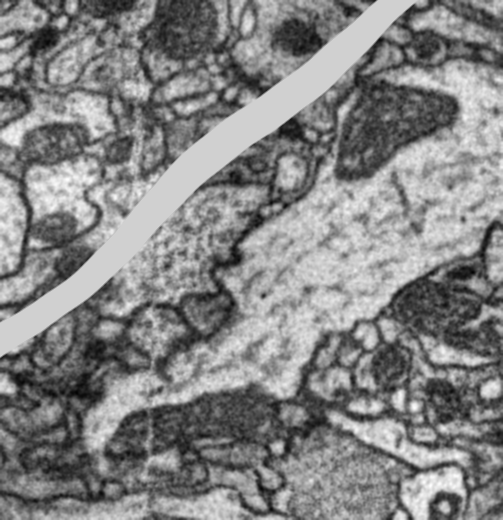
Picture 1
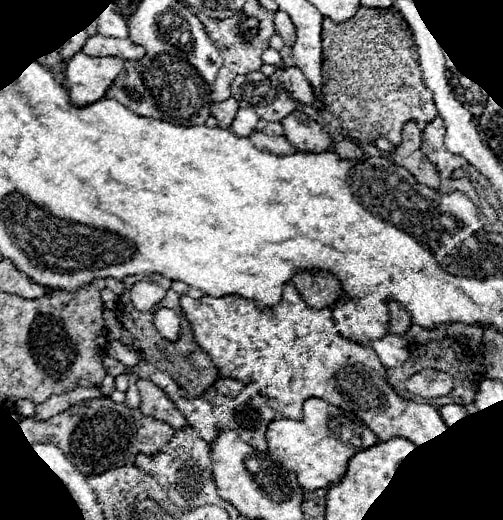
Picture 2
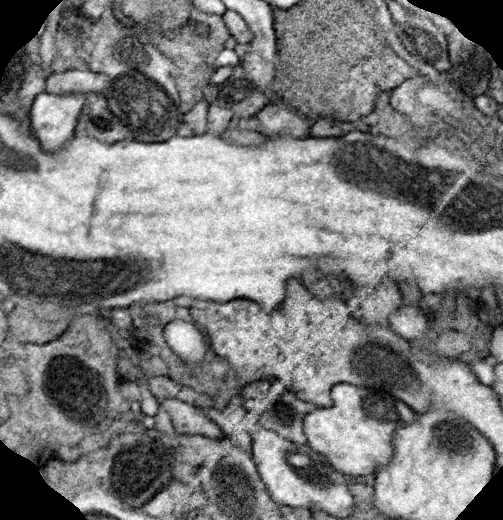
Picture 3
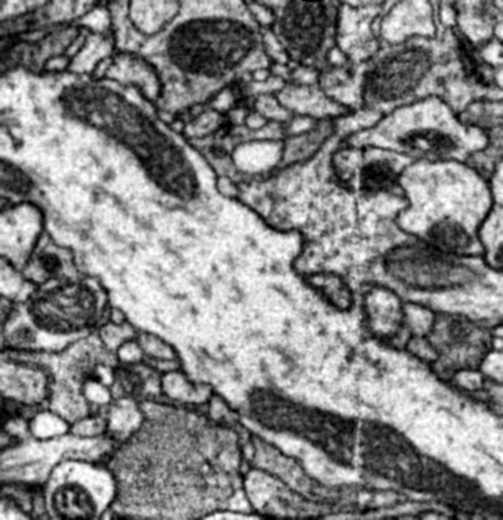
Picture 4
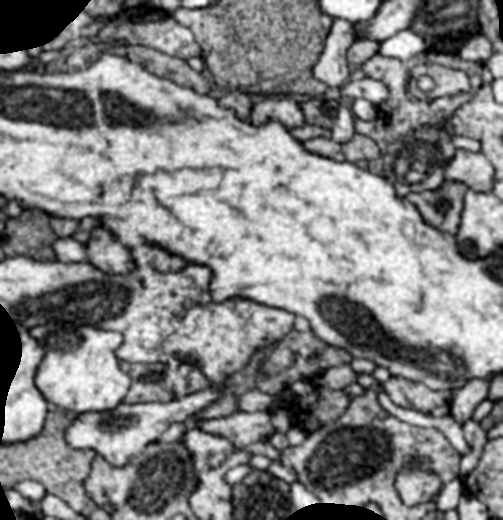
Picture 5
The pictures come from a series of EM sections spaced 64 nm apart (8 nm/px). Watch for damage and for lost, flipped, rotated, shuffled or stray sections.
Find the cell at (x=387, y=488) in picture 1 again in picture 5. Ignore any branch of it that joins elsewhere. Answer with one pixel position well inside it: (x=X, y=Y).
(x=263, y=38)

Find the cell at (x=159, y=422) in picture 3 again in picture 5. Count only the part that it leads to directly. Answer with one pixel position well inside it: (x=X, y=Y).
(x=211, y=501)

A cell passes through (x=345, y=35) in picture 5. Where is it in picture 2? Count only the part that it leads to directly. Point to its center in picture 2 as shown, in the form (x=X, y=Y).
(x=293, y=80)

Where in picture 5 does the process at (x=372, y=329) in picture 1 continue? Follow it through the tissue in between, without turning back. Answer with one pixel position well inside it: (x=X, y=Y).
(x=342, y=130)

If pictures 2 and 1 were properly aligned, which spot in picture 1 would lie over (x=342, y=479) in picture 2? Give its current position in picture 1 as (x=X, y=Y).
(x=14, y=196)

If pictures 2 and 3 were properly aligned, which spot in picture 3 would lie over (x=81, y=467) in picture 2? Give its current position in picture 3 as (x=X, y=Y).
(x=128, y=498)

